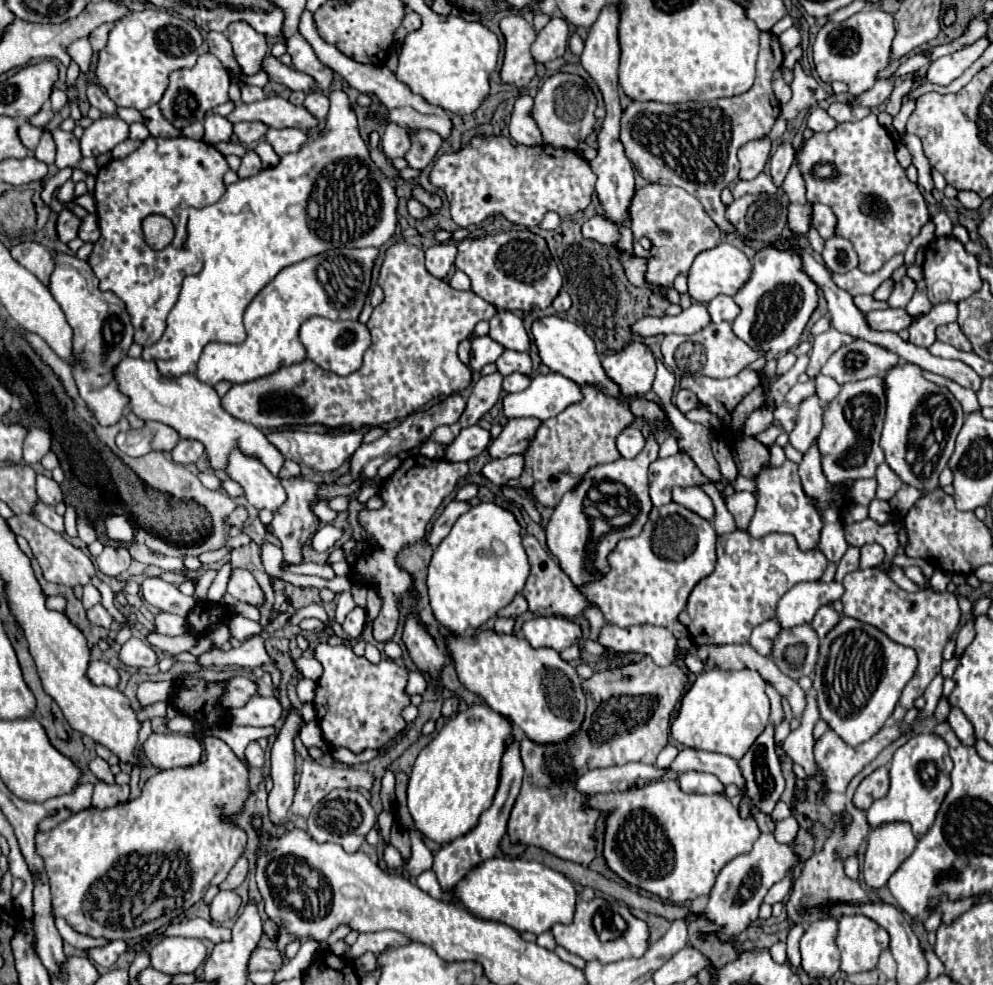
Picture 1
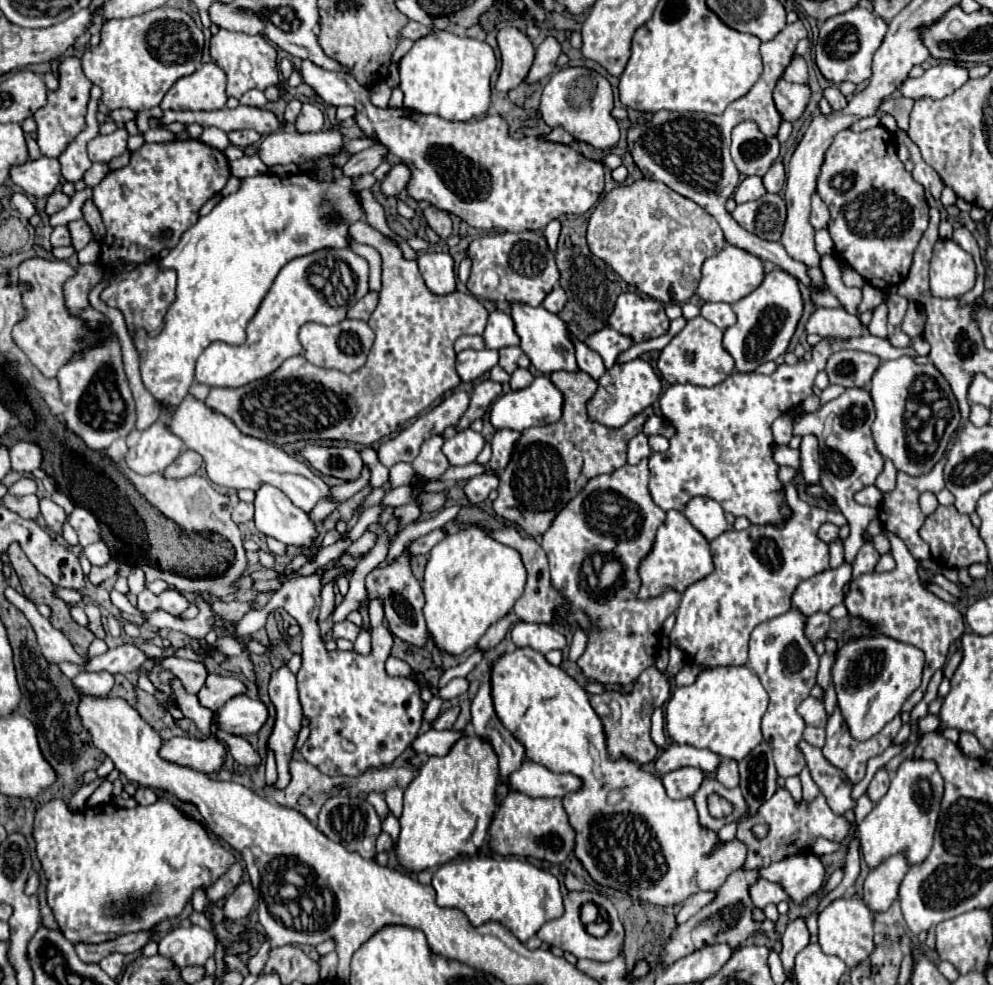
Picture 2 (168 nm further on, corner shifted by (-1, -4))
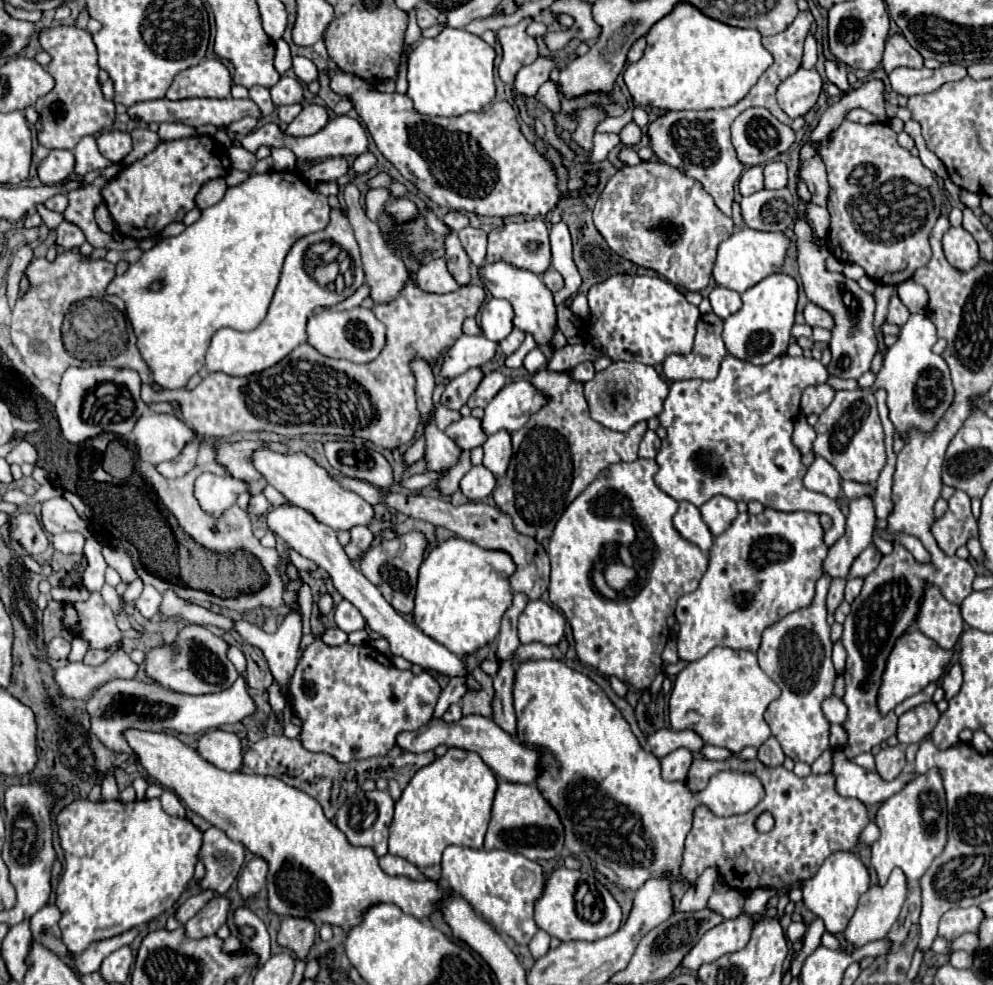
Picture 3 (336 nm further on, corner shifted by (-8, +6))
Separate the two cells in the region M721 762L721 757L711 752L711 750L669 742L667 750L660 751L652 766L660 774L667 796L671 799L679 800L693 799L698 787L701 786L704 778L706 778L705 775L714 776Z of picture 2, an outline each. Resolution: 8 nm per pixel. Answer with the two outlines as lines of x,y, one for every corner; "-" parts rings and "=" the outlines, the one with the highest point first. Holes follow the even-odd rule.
669,742
667,750
660,751
652,766
660,776
686,767
698,768
705,775
714,776
721,762
721,757
711,750
=
692,767
679,768
661,776
667,796
674,800
693,799
704,778
705,773

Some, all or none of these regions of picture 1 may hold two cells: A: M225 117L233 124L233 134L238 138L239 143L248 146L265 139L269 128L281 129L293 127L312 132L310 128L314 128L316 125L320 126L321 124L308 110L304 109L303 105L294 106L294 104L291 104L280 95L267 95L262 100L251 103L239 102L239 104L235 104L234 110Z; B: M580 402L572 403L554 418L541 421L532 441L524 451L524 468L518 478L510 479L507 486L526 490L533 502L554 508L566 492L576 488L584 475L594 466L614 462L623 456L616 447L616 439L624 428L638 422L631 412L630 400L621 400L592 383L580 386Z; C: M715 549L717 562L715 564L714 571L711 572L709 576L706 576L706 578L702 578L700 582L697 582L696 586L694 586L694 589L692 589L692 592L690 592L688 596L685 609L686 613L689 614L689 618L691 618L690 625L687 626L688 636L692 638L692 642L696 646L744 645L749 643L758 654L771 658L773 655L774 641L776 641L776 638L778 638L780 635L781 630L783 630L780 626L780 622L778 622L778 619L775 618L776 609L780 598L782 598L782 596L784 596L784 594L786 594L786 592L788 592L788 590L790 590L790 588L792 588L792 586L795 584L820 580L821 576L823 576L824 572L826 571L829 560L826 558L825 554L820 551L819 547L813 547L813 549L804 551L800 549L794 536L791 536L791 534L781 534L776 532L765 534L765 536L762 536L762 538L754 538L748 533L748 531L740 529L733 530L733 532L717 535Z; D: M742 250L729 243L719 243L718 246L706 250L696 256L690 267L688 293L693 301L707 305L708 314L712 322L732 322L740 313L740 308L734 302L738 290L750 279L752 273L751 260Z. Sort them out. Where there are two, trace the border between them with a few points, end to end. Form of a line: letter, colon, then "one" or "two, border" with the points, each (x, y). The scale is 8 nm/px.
A: two, border (233, 125), (243, 120), (257, 120), (261, 121), (268, 129)
B: one
C: two, border (774, 617), (762, 621), (751, 632), (748, 638), (749, 642)
D: two, border (733, 297), (719, 293), (706, 304)

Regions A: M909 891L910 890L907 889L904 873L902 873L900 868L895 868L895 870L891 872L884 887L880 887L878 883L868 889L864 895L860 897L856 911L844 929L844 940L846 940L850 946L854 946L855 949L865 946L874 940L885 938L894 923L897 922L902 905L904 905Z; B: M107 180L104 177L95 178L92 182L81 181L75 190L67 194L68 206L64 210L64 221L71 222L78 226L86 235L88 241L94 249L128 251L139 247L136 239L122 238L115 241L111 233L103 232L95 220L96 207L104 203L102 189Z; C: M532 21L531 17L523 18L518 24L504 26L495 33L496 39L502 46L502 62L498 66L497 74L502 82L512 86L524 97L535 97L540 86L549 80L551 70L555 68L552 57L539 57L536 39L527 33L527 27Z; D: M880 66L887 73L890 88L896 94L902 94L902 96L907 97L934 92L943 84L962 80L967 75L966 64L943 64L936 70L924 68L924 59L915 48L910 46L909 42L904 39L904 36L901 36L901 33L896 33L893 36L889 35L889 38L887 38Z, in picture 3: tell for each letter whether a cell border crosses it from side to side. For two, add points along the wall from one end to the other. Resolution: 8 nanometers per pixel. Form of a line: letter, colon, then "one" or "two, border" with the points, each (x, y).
A: one
B: one
C: two, border (538, 56), (532, 63), (527, 63), (515, 74), (512, 85)
D: two, border (923, 67), (898, 66), (887, 73)

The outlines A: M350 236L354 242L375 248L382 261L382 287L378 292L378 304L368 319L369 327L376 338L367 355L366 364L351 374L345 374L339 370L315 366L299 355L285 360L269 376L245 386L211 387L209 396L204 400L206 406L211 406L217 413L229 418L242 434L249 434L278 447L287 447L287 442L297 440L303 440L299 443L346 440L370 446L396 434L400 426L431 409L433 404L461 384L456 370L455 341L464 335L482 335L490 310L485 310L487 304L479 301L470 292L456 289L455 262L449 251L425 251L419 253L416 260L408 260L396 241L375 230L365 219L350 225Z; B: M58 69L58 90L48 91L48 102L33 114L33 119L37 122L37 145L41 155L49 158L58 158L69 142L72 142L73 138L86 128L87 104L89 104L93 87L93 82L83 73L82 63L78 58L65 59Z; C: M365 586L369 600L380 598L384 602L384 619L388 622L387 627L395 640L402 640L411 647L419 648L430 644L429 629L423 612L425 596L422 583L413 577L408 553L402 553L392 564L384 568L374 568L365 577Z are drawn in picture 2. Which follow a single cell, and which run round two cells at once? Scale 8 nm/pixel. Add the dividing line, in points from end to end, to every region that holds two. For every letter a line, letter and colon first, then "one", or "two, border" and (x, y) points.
A: two, border (416, 260), (420, 276), (434, 293), (442, 294), (455, 290)
B: one
C: one

